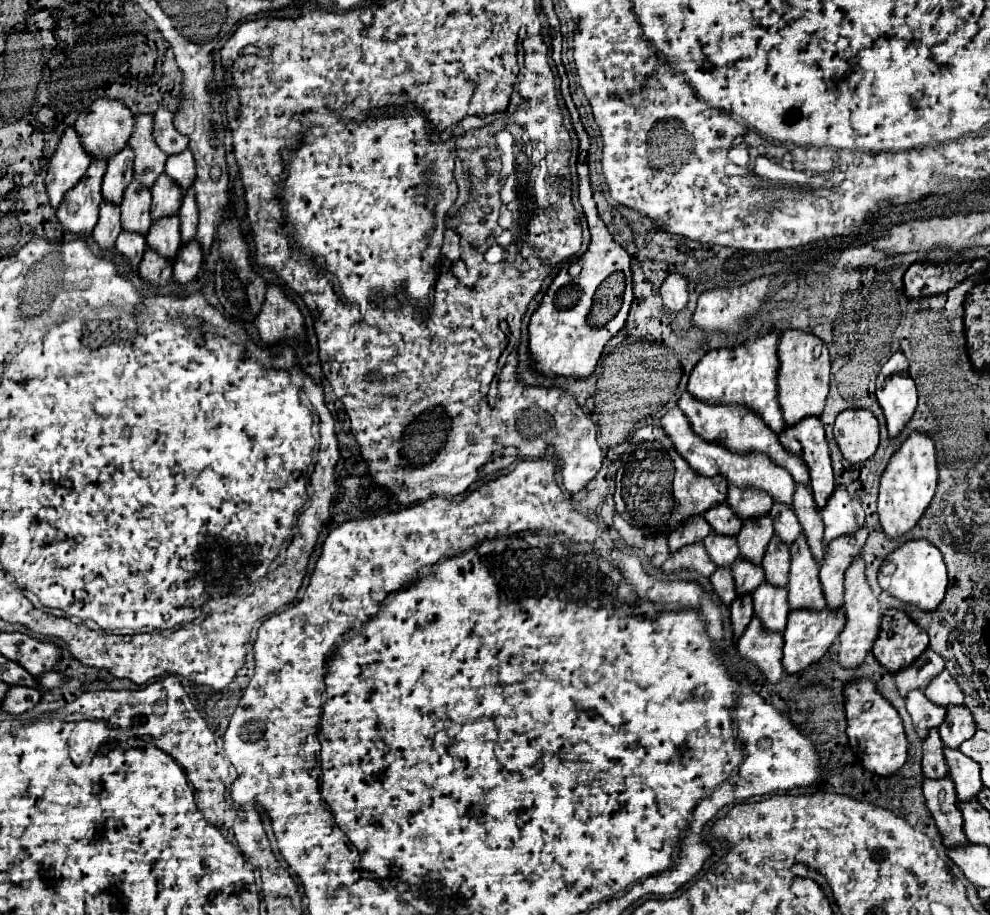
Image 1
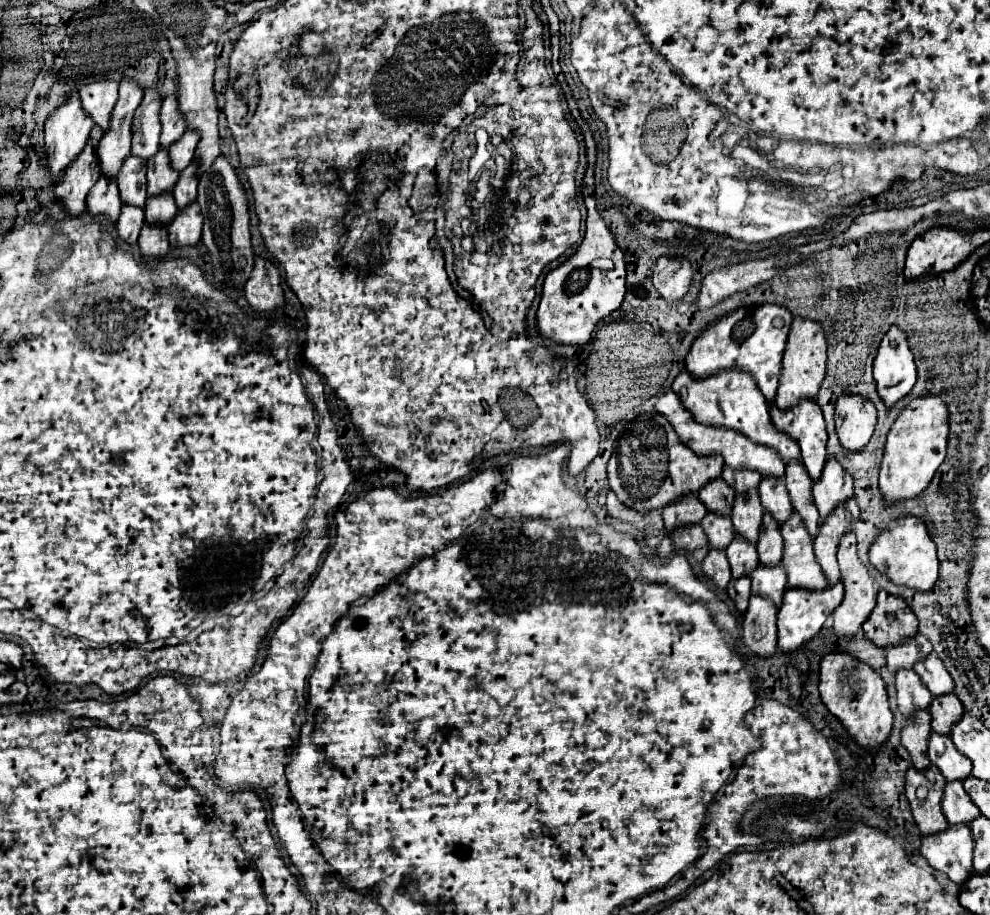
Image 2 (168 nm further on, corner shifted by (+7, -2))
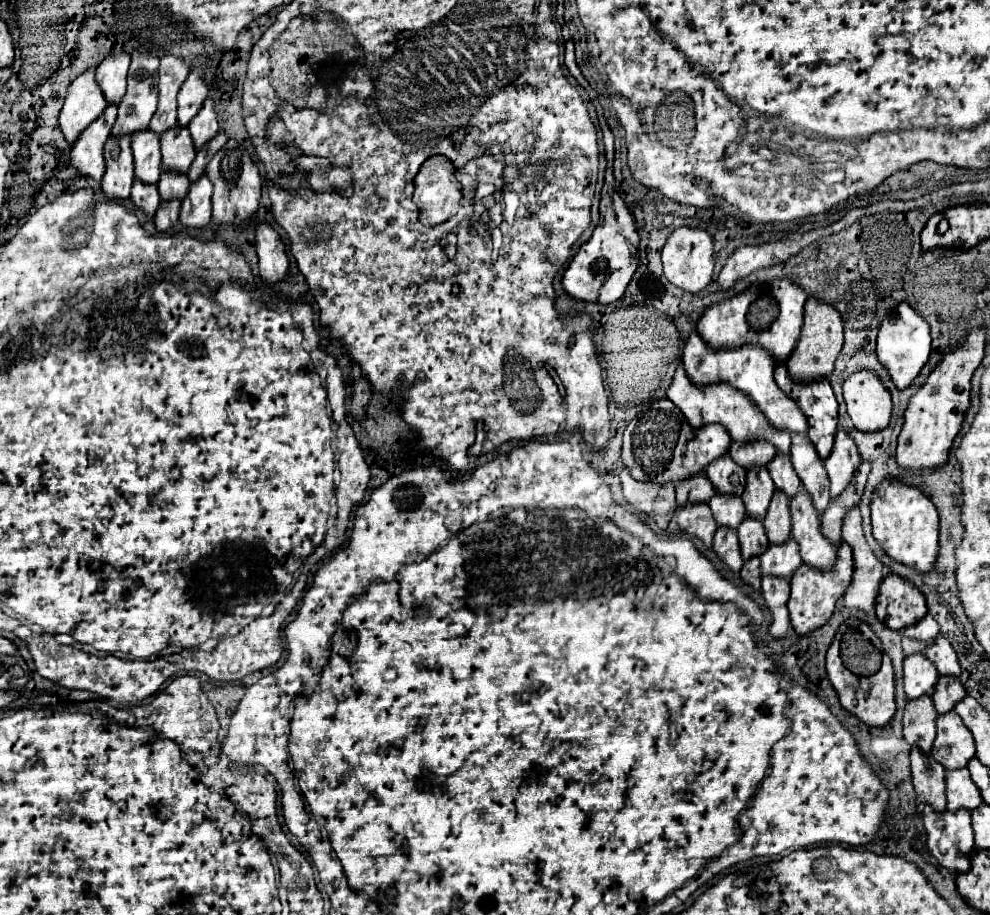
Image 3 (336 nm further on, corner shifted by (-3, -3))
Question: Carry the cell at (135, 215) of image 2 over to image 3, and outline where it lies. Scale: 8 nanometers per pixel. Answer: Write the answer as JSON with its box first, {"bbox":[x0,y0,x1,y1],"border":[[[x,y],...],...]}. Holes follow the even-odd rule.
{"bbox":[131,179,161,217],"border":[[[139,179],[133,181],[133,189],[131,189],[131,201],[135,203],[137,209],[145,211],[145,215],[153,217],[159,203],[161,203],[161,197],[159,197],[159,191],[157,191],[157,183],[153,185],[147,185]]]}

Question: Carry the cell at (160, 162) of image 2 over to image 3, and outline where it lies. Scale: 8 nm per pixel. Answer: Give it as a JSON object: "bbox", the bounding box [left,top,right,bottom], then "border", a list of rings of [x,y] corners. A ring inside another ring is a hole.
{"bbox":[161,123,195,171],"border":[[[179,123],[167,129],[161,135],[161,153],[163,153],[163,169],[171,171],[187,171],[191,161],[195,159],[195,145],[187,127]]]}

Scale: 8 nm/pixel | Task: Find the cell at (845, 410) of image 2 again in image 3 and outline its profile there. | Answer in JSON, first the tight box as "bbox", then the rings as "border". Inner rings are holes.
{"bbox":[843,371,891,431],"border":[[[857,371],[849,375],[843,383],[843,397],[847,403],[847,413],[859,431],[881,431],[887,427],[891,417],[891,393],[883,387],[875,371]]]}

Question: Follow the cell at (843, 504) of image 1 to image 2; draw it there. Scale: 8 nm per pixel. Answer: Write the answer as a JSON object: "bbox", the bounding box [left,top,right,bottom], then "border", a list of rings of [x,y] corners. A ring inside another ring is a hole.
{"bbox":[813,456,853,524],"border":[[[833,456],[827,458],[823,474],[813,486],[813,498],[821,514],[821,524],[839,504],[845,504],[849,498],[853,498],[853,478],[841,468],[841,464]]]}

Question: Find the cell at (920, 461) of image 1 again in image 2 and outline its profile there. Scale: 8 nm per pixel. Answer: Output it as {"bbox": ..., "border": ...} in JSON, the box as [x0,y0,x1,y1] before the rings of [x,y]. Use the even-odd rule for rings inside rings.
{"bbox":[879,396,949,506],"border":[[[931,396],[911,402],[895,420],[887,436],[885,454],[879,470],[879,490],[887,506],[897,504],[901,500],[917,498],[929,486],[935,470],[941,466],[945,458],[945,446],[949,434],[947,418],[949,418],[947,406],[939,398]]]}

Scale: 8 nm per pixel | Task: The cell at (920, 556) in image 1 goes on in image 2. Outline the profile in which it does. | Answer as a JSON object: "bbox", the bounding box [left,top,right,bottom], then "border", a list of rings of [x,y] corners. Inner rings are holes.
{"bbox":[869,516,939,592],"border":[[[913,516],[899,518],[897,522],[893,522],[893,526],[887,526],[887,530],[881,532],[881,536],[873,542],[869,550],[869,562],[893,584],[913,588],[917,592],[929,592],[939,578],[939,560],[935,542],[925,530],[925,524]]]}

